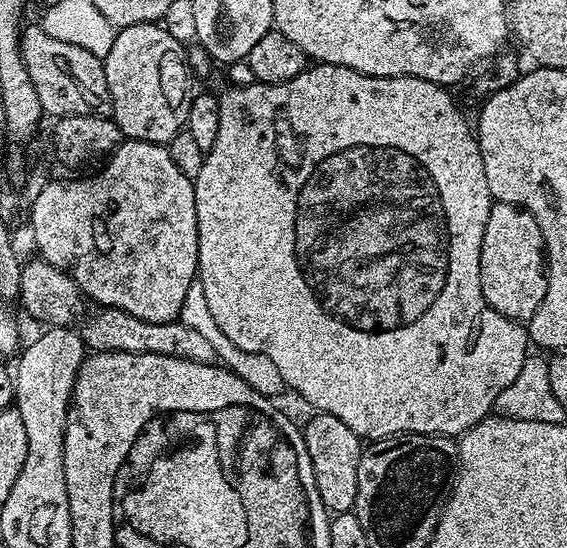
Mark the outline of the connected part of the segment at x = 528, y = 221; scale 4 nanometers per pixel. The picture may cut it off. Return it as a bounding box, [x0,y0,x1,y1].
[480,200,546,323]

